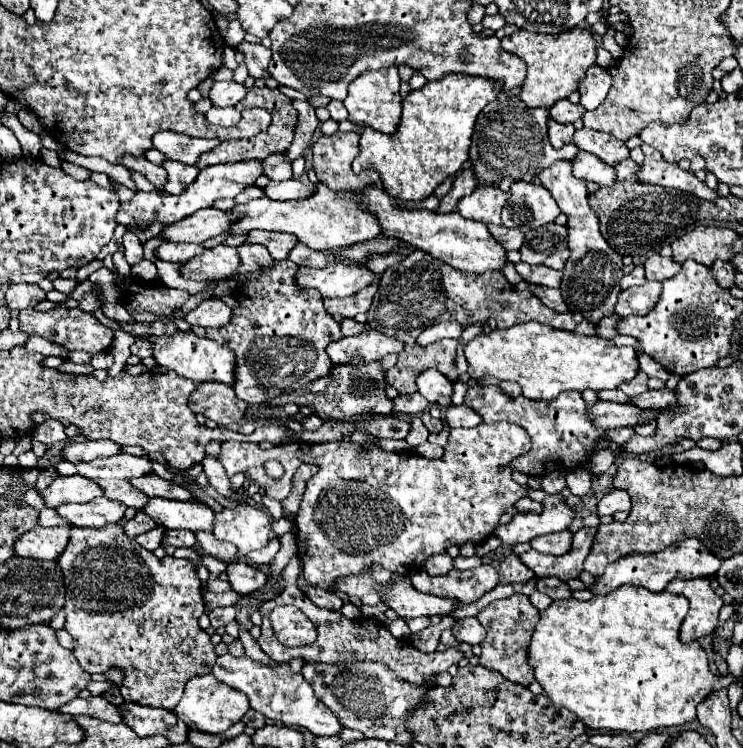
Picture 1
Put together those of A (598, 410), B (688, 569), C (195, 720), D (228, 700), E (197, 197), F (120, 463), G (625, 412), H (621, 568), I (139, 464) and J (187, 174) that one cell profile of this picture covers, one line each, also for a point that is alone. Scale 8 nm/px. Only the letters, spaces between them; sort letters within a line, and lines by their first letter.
A G
B H
C D
E
F I
J

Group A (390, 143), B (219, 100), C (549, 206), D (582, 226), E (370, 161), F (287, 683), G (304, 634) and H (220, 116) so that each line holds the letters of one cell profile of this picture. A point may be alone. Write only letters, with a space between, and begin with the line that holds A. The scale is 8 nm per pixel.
A E
B
C
D
F
G
H

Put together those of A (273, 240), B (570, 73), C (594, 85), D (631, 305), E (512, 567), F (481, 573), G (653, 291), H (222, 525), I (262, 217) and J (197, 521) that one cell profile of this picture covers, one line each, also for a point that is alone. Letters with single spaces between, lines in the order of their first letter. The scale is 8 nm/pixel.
A
B
C
D G
E
F
H
I
J

